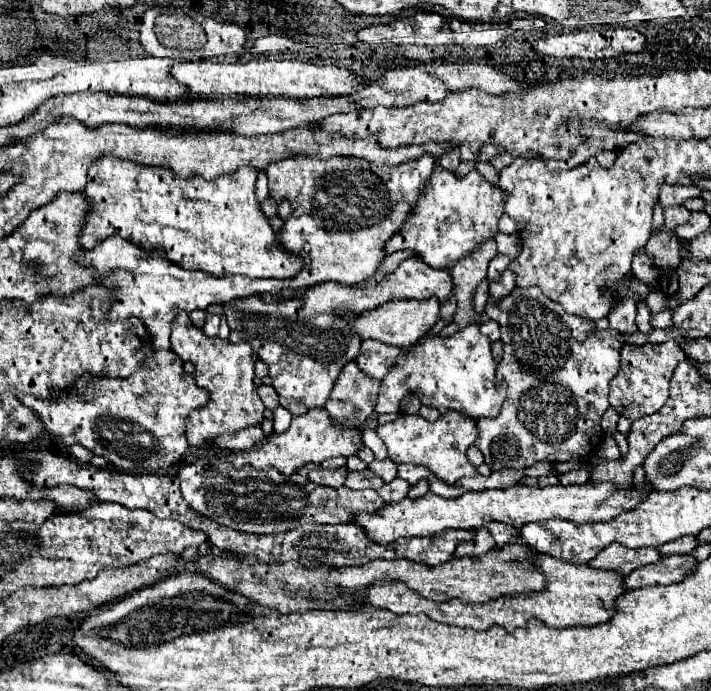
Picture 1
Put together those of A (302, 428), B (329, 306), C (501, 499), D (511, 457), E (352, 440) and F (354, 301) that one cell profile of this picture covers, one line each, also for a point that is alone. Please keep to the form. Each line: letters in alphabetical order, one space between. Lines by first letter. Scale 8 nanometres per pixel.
A E
B F
C
D

